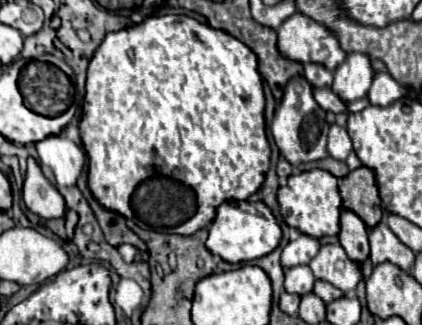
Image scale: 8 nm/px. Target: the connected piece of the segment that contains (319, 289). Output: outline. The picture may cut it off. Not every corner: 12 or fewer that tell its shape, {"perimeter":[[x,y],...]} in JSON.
{"perimeter":[[321,280],[315,282],[313,294],[325,304],[343,298],[343,292]]}

